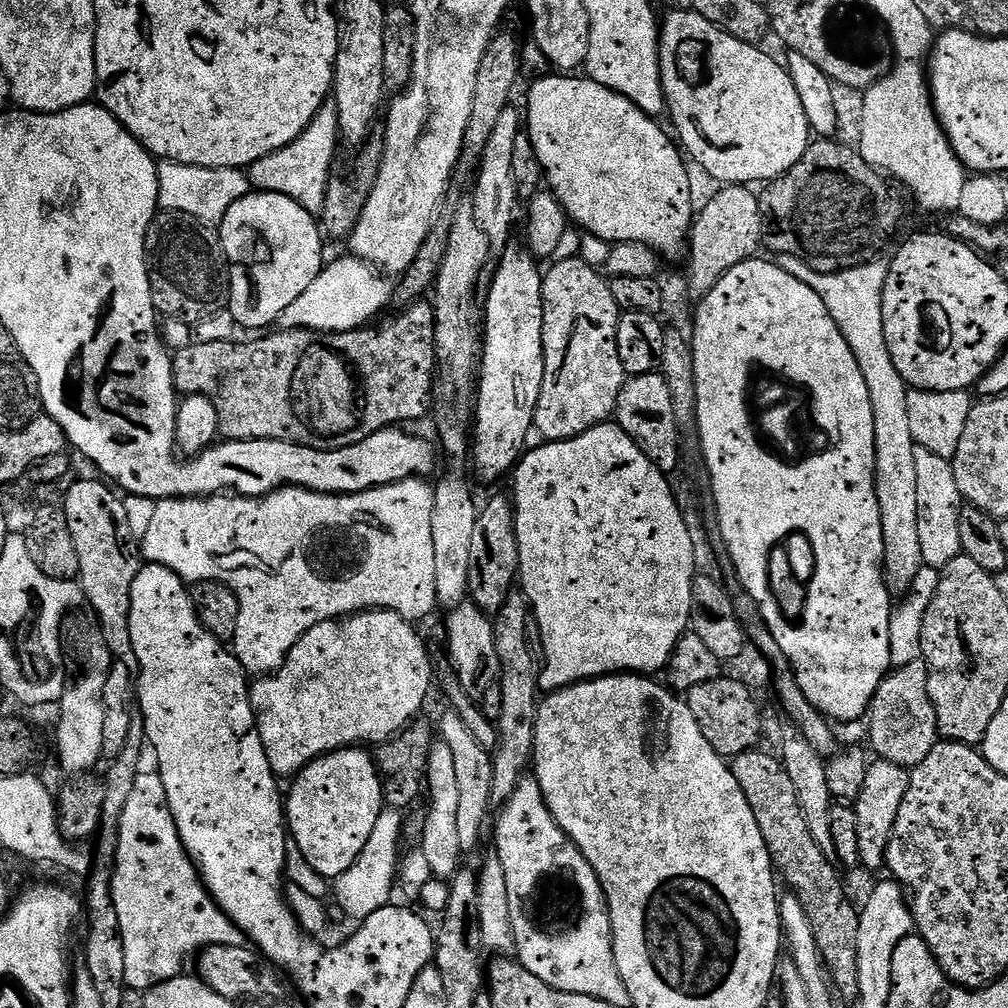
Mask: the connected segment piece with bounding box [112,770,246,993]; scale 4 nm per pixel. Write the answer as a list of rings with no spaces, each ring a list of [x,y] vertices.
[[[141,771],[137,785],[125,806],[119,826],[119,852],[112,874],[112,896],[118,912],[122,943],[125,946],[127,987],[136,991],[148,989],[181,975],[185,971],[184,963],[206,948],[214,946],[238,946],[244,944],[246,937],[224,911],[216,905],[212,895],[204,887],[200,873],[188,851],[180,841],[176,823],[166,798],[166,786],[162,786],[159,771]]]

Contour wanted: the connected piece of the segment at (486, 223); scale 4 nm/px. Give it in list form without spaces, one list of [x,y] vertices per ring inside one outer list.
[[[508,107],[502,110],[494,131],[490,134],[490,142],[486,142],[486,150],[480,155],[478,167],[475,169],[476,189],[472,192],[470,203],[472,213],[482,226],[482,230],[488,239],[488,247],[493,253],[499,254],[508,247],[512,232],[512,223],[516,220],[516,204],[520,195],[514,182],[513,155],[514,141],[522,131],[522,116],[515,112],[515,107]]]

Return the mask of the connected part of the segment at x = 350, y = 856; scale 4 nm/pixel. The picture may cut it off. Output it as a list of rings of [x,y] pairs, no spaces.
[[[360,746],[339,748],[336,752],[319,756],[296,773],[292,788],[286,792],[286,823],[291,843],[295,851],[296,848],[300,851],[299,859],[308,862],[325,880],[335,882],[354,866],[385,807],[384,782],[373,753]]]

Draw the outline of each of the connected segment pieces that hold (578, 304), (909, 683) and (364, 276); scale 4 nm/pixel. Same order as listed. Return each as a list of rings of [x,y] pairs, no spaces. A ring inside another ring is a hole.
[[[563,259],[543,273],[544,377],[534,428],[548,442],[569,440],[611,421],[626,379],[616,341],[622,313],[614,302],[611,283],[583,260]]]
[[[923,658],[910,666],[889,671],[872,700],[872,748],[881,760],[889,760],[909,770],[917,768],[938,743],[938,722],[934,702],[930,702],[928,664]]]
[[[344,254],[341,260],[325,263],[324,268],[310,282],[309,288],[298,298],[298,302],[290,302],[286,310],[279,318],[278,324],[281,329],[305,328],[311,332],[353,332],[355,328],[363,328],[369,322],[375,321],[380,311],[387,306],[388,300],[393,299],[394,284],[387,275],[381,274],[373,265],[351,254]]]

